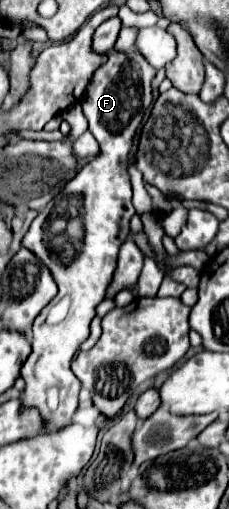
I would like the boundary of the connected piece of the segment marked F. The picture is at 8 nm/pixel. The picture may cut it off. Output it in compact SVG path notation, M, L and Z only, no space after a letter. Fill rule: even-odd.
M113 50L107 54L107 60L95 70L85 90L85 98L81 100L83 114L89 120L89 132L99 142L101 154L87 162L65 184L65 190L61 190L61 194L57 194L57 198L39 212L23 238L23 246L33 250L39 262L49 266L49 272L59 288L59 294L33 322L33 352L21 368L21 376L25 380L23 404L39 408L51 430L71 424L71 416L77 410L81 382L71 372L69 364L79 350L79 344L89 336L89 322L95 316L95 306L105 296L105 288L109 286L117 264L117 252L127 240L129 220L135 214L127 168L133 138L143 120L151 114L155 102L151 88L153 78L155 68L149 66L137 50ZM63 296L71 296L67 316L61 322L47 322L49 312Z

